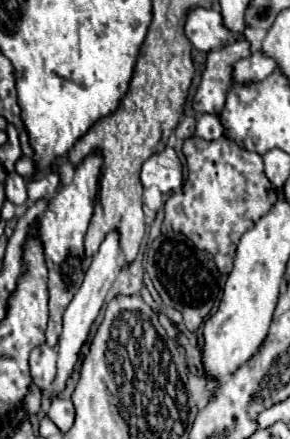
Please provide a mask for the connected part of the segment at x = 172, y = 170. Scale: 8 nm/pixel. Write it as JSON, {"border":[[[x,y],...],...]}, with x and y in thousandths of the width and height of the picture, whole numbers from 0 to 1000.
{"border":[[[569,335],[555,349],[521,353],[486,390],[493,426],[548,426],[555,440],[597,440],[631,421],[631,376],[603,339]]]}

